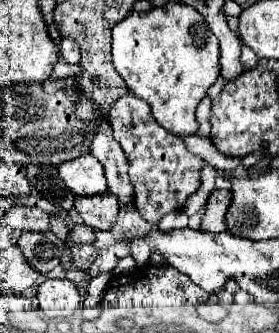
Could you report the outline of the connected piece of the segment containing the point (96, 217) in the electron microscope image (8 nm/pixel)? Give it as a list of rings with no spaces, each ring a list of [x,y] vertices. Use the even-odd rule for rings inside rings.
[[[110,193],[94,195],[94,197],[76,197],[74,207],[88,227],[100,231],[112,229],[118,217],[118,201],[114,201]]]

